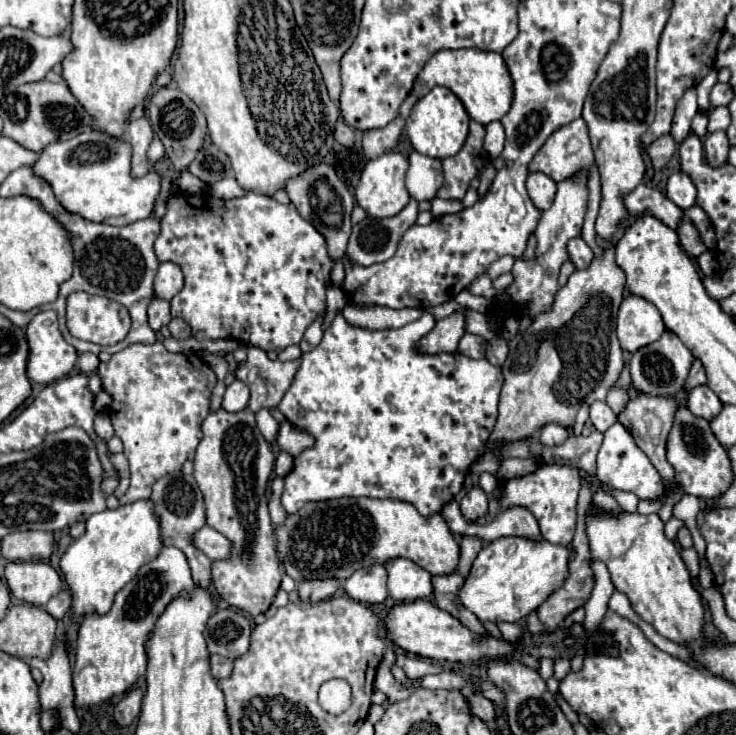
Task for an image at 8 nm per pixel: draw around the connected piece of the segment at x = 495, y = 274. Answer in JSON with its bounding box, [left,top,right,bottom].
[487,256,513,280]

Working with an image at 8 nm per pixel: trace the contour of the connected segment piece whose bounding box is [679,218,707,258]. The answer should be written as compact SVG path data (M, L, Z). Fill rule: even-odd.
M687 218L681 222L681 228L679 228L679 240L681 240L681 246L685 248L685 252L687 252L691 258L697 258L701 252L707 250L707 248L701 244L695 226L693 226Z

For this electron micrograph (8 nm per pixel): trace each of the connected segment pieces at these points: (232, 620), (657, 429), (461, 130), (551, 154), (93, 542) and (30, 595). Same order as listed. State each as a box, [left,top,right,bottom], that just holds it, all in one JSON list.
[[203,608,251,660],[619,394,683,492],[405,86,469,158],[529,118,603,256],[59,500,163,618],[5,562,61,606]]

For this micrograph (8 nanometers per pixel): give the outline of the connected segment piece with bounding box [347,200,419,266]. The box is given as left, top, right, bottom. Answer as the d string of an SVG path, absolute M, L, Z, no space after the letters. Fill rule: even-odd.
M411 200L397 216L383 220L365 218L363 222L355 224L347 246L349 258L361 266L369 266L391 258L397 250L403 232L411 224L415 224L417 214L419 214L419 202Z

